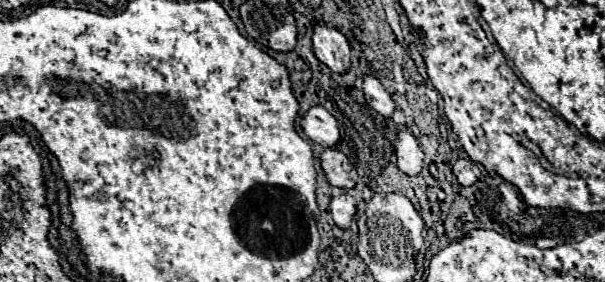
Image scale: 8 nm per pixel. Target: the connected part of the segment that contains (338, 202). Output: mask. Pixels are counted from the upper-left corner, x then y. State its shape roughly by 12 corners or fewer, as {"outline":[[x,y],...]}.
{"outline":[[348,193],[330,203],[334,223],[348,229],[356,213],[354,197]]}

